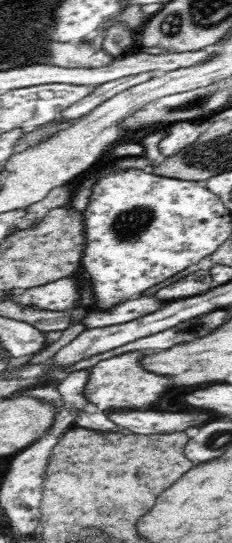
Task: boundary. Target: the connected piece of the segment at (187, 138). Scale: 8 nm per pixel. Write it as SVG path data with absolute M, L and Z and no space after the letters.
M180 121L169 126L168 136L160 143L162 157L175 156L182 149L198 141L198 138L208 130L208 124L195 124L194 121Z

